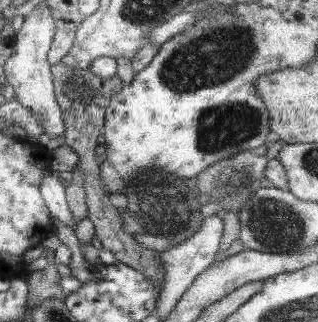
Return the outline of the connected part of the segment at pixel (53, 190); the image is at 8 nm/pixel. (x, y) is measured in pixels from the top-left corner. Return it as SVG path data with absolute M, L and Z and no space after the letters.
M45 171L43 181L41 181L41 194L45 204L51 213L51 218L55 217L65 223L67 227L71 227L75 232L75 221L67 199L65 196L65 187L59 179L59 171Z

